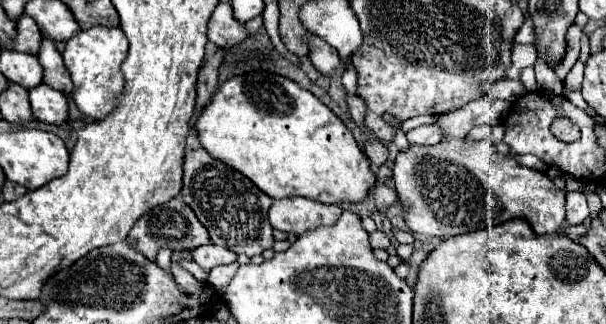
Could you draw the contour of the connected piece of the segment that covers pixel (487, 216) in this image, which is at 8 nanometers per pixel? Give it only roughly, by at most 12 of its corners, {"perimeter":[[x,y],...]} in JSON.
{"perimeter":[[490,138],[410,144],[394,182],[432,238],[528,220],[554,234],[566,194]]}

